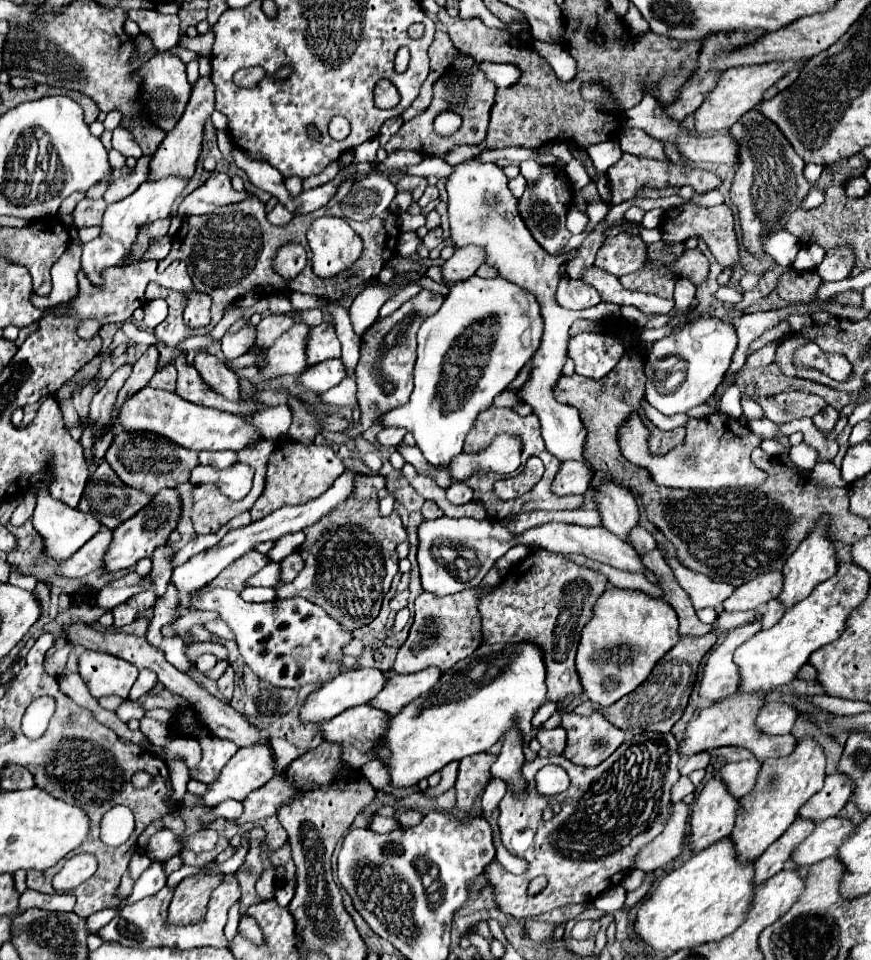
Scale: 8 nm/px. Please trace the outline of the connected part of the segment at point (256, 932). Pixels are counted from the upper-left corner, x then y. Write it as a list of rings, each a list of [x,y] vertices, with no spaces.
[[[242,917],[240,919],[240,927],[238,927],[246,937],[250,937],[252,941],[258,941],[258,943],[262,943],[262,933],[260,933],[260,929],[254,925],[254,921],[250,921],[248,917]]]

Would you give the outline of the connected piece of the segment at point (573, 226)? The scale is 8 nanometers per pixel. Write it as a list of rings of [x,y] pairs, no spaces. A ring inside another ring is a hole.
[[[570,207],[570,213],[568,213],[568,221],[566,221],[566,225],[568,225],[568,231],[570,231],[572,235],[582,233],[584,227],[588,225],[588,217],[586,217],[584,213],[578,213],[578,209]]]

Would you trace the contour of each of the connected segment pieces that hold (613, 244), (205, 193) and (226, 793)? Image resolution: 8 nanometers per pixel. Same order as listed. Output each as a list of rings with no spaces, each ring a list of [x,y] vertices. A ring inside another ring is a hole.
[[[618,233],[608,237],[596,253],[596,267],[622,277],[642,269],[646,263],[646,243],[640,237]]]
[[[212,173],[212,177],[200,185],[196,191],[192,191],[178,207],[180,217],[188,215],[206,215],[212,213],[216,207],[242,201],[242,197],[248,197],[250,193],[234,191],[230,185],[230,177],[226,173]]]
[[[254,745],[250,749],[238,749],[236,755],[222,767],[218,777],[212,783],[208,783],[206,793],[198,799],[198,803],[204,807],[214,807],[226,799],[234,799],[234,801],[242,803],[252,791],[260,789],[262,785],[266,785],[266,781],[270,781],[274,777],[274,763],[276,761],[272,757],[272,749],[266,749],[266,745]]]

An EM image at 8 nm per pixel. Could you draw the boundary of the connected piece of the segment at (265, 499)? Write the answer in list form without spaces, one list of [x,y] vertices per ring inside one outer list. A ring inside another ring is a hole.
[[[296,441],[280,443],[280,447],[276,447],[276,451],[270,455],[264,491],[250,510],[252,520],[260,520],[285,505],[302,505],[320,497],[342,473],[344,463],[328,445],[304,445]]]

